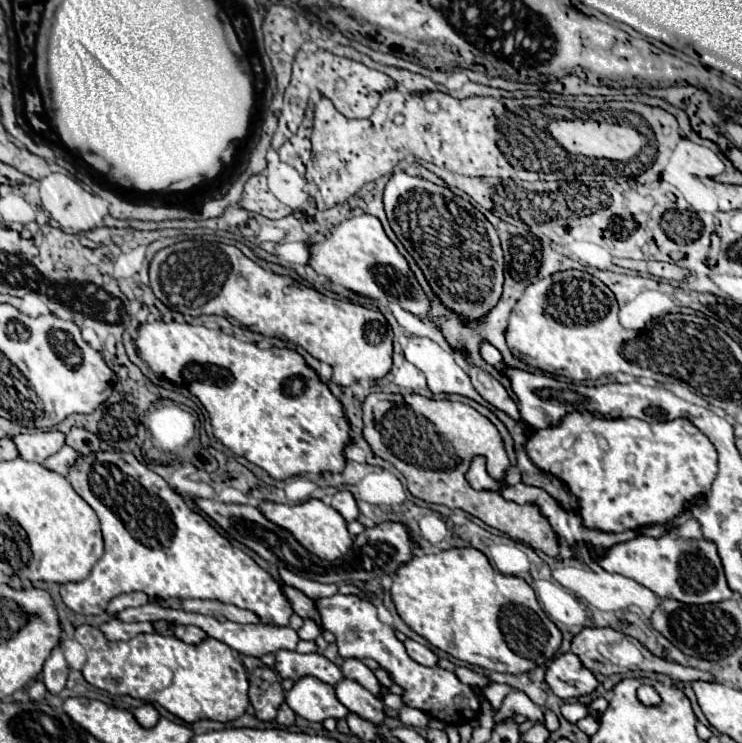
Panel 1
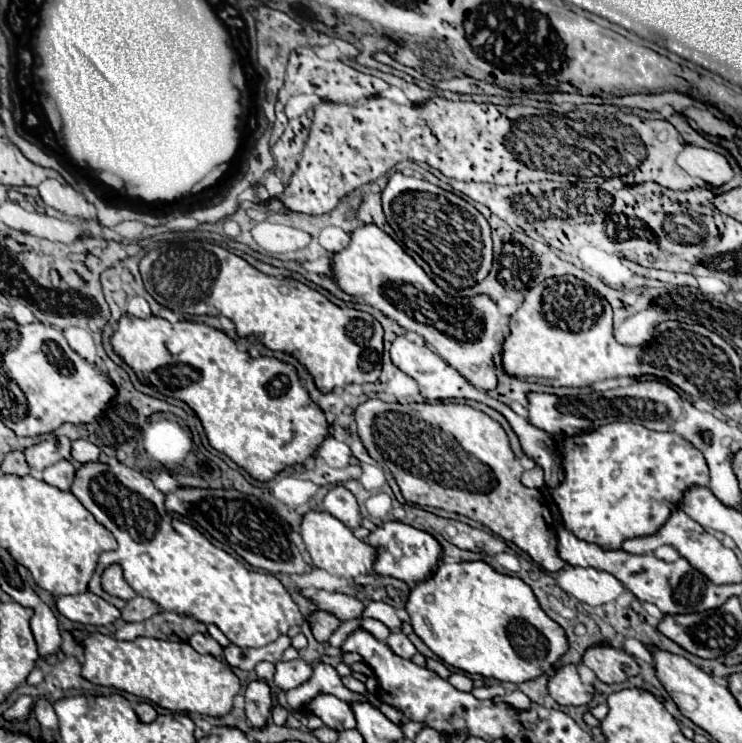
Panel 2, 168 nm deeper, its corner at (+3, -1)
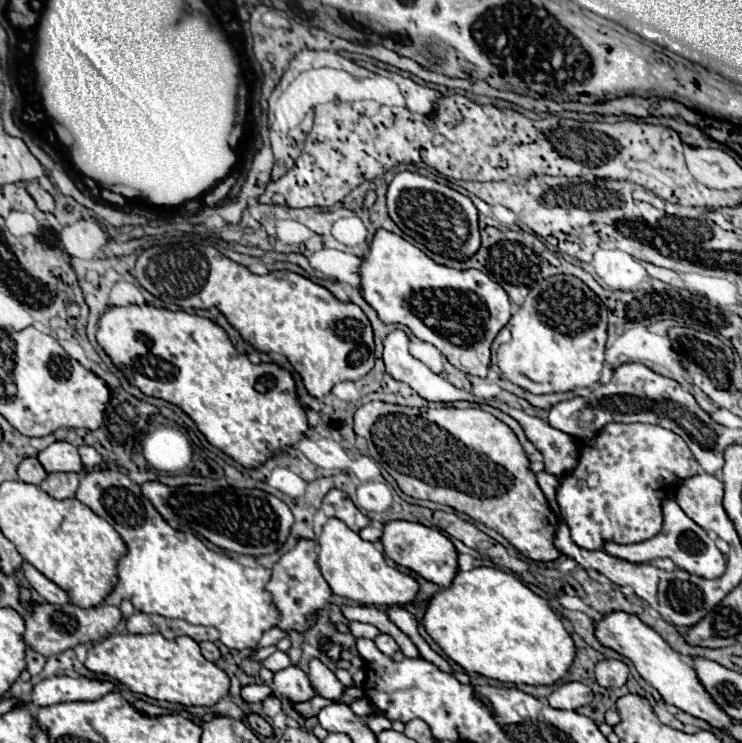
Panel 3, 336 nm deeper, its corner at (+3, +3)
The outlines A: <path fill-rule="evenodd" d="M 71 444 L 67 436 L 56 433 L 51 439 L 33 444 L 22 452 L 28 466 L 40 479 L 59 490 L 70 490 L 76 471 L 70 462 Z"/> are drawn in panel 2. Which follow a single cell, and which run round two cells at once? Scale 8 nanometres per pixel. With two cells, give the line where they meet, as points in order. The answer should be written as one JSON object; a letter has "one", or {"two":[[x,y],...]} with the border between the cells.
{"A":{"two":[[69,461],[66,458],[61,458],[47,466],[38,475]]}}

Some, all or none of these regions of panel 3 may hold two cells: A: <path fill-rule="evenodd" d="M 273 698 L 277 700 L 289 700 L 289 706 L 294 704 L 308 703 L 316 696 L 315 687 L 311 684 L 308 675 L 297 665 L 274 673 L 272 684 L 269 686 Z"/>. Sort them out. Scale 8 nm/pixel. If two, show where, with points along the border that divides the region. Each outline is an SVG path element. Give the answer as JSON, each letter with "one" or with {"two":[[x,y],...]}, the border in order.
{"A":"one"}

